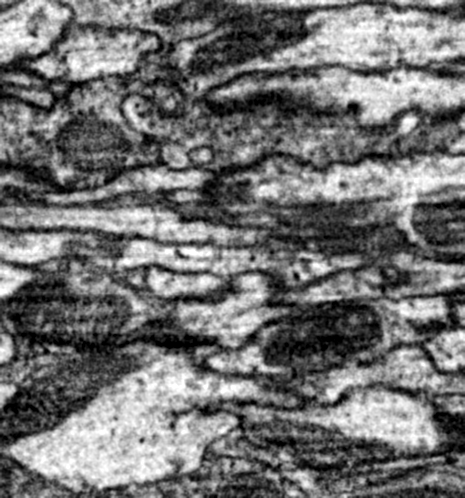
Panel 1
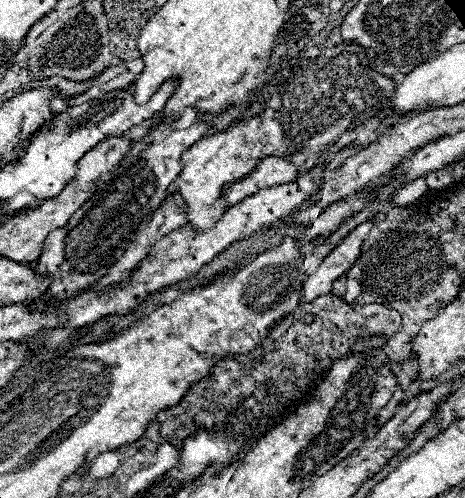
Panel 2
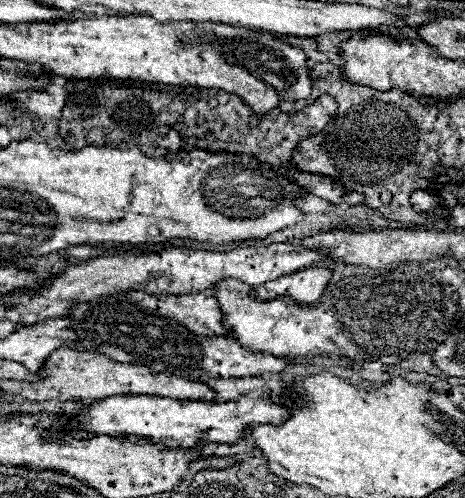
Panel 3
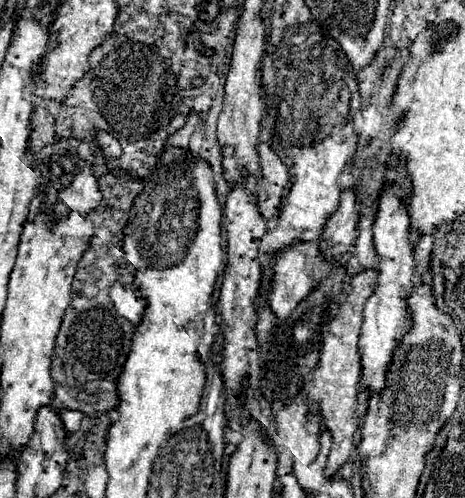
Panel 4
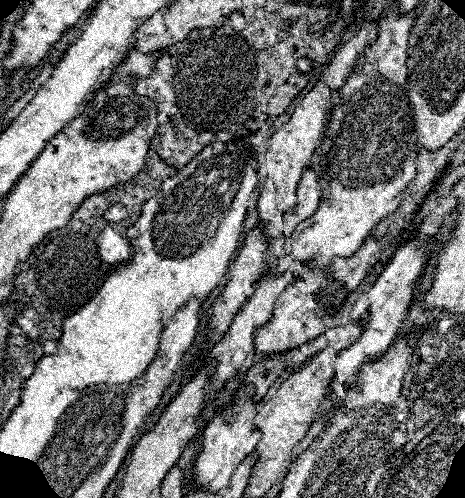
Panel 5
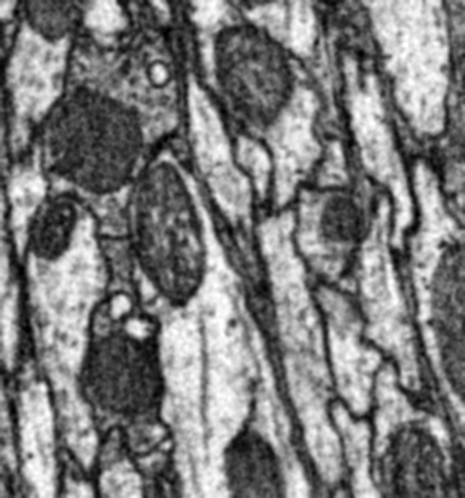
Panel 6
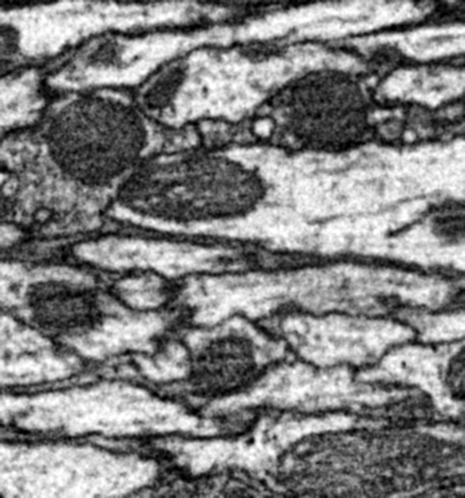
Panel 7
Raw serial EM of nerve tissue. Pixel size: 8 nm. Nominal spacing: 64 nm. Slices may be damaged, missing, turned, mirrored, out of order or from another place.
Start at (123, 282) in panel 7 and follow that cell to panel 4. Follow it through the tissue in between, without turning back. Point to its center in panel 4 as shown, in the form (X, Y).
(275, 178)

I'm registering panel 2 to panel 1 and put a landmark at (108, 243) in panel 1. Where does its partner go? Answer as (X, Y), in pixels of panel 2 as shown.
(332, 192)

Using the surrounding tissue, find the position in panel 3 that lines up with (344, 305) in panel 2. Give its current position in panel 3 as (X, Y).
(301, 144)

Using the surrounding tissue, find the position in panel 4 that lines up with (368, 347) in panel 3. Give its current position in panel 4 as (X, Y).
(339, 120)

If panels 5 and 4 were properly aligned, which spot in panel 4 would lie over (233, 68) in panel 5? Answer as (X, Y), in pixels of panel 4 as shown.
(144, 71)

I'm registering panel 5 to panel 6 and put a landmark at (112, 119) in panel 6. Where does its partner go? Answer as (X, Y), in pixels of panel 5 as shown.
(243, 79)

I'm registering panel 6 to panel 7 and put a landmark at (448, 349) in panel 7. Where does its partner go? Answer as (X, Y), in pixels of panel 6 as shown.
(380, 436)

